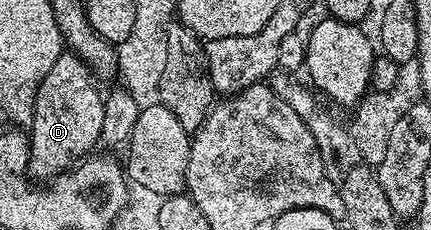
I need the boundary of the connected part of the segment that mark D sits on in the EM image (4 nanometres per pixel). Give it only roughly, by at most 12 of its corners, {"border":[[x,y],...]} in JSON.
{"border":[[62,51],[33,100],[29,177],[52,179],[101,141],[105,97]]}

